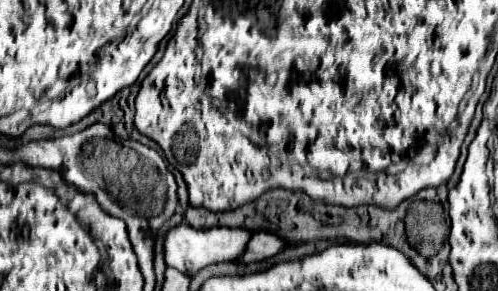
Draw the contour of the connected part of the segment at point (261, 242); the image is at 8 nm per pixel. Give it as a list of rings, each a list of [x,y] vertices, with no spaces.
[[[259,231],[253,235],[251,243],[247,245],[245,255],[239,259],[241,263],[251,263],[251,261],[261,261],[267,257],[277,255],[279,251],[283,251],[287,247],[287,241],[275,233],[267,233],[267,231]]]

